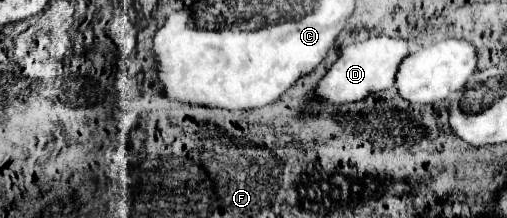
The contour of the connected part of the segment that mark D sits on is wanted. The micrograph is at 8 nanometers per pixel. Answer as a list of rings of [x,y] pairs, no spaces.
[[[373,36],[363,42],[355,42],[347,46],[339,60],[331,66],[331,70],[325,74],[325,78],[317,86],[317,96],[323,100],[329,100],[333,104],[345,104],[345,102],[357,102],[373,92],[387,90],[397,80],[397,70],[401,62],[411,54],[409,42],[403,38],[391,38],[391,36]]]

